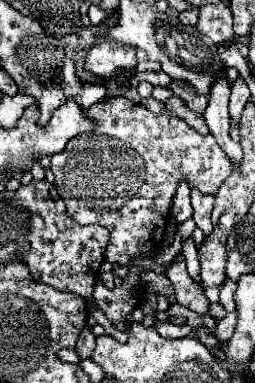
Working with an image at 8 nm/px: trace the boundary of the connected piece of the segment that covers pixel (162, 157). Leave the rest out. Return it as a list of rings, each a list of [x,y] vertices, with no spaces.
[[[110,97],[106,101],[94,103],[90,109],[86,109],[86,115],[88,119],[94,119],[94,129],[78,137],[72,137],[66,143],[66,149],[62,153],[52,155],[50,169],[56,177],[56,189],[66,203],[68,215],[76,223],[96,223],[96,225],[106,227],[110,231],[110,243],[106,247],[106,261],[118,263],[134,271],[122,279],[120,287],[108,289],[103,284],[97,283],[92,295],[98,307],[110,319],[110,323],[116,329],[124,331],[124,321],[140,305],[140,291],[142,291],[140,277],[144,269],[138,269],[134,265],[134,259],[136,257],[152,259],[156,251],[162,247],[166,219],[172,207],[172,197],[176,195],[178,183],[186,181],[190,189],[198,189],[204,195],[216,195],[222,181],[232,173],[232,163],[210,133],[200,135],[192,127],[186,127],[182,119],[166,111],[154,115],[142,105],[128,101],[124,97]]]

